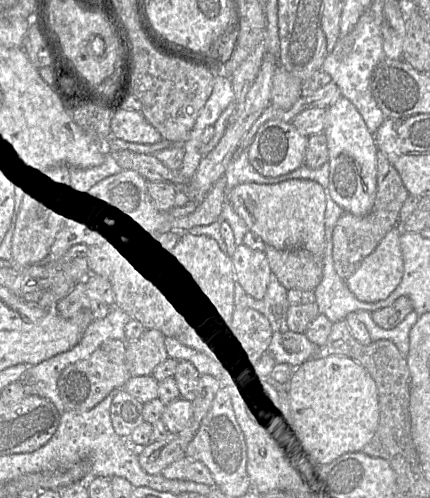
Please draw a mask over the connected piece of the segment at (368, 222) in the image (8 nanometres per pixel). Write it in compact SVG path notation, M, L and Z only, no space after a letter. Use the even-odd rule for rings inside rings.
M377 152L377 189L372 210L364 216L345 211L337 220L332 234L333 266L339 277L347 279L355 273L363 260L378 246L384 236L399 223L400 210L409 196L403 181L385 153Z

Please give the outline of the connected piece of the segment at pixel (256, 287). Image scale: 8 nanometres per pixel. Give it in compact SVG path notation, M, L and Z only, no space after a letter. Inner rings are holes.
M240 244L230 258L235 280L244 292L256 300L262 299L271 275L265 252Z

